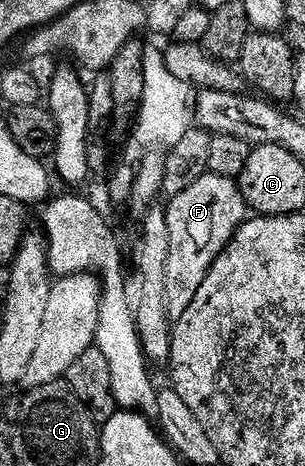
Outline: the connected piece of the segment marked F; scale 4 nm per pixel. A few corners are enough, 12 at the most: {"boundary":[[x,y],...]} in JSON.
{"boundary":[[209,173],[167,203],[164,293],[184,317],[248,208]]}

